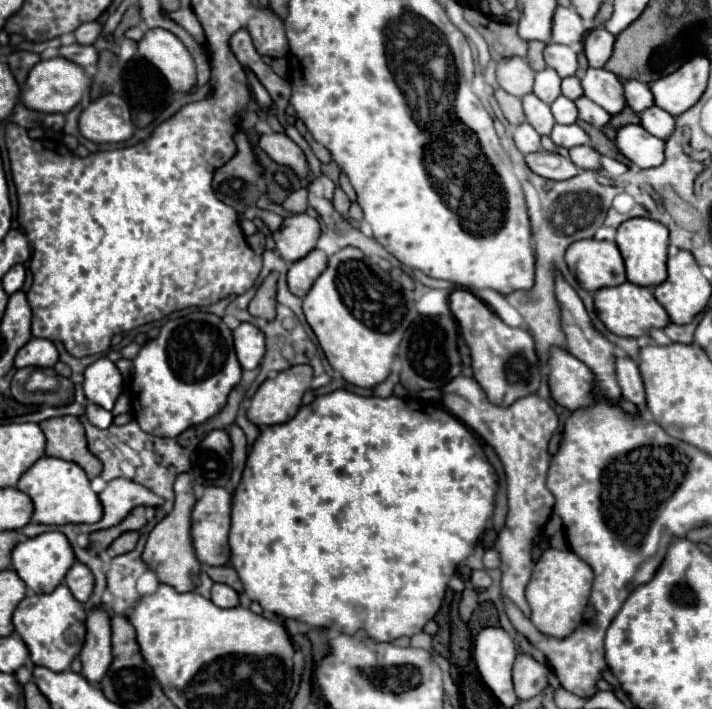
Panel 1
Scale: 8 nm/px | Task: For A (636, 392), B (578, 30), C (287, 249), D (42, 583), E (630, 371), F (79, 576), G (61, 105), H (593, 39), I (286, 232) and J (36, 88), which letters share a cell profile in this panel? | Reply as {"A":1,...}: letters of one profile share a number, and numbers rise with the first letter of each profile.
{"A":1,"B":2,"C":3,"D":4,"E":1,"F":5,"G":6,"H":7,"I":3,"J":6}

